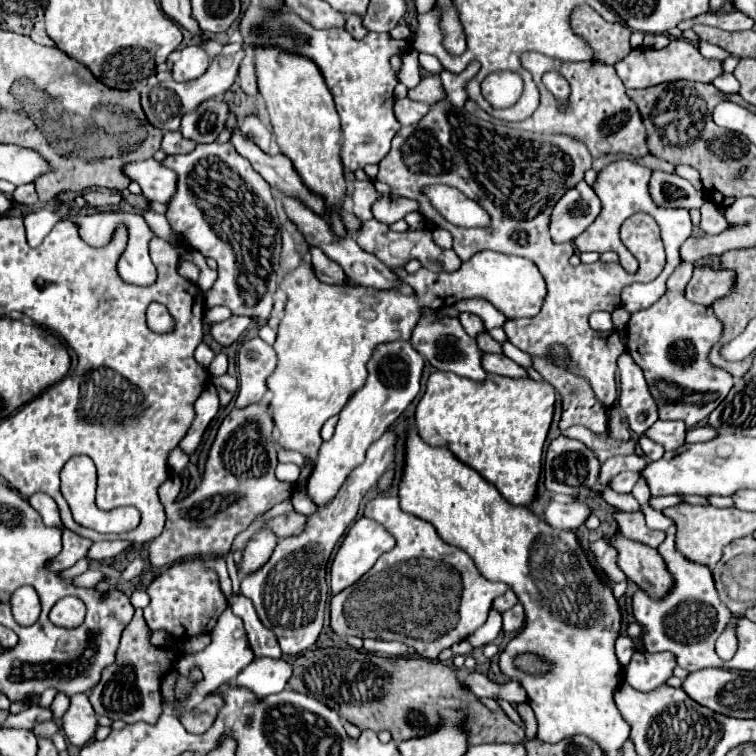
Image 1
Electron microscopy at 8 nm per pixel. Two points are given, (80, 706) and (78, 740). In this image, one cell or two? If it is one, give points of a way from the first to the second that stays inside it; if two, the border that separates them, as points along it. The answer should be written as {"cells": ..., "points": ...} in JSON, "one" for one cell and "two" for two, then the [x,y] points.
{"cells":"one","points":[[84,723]]}

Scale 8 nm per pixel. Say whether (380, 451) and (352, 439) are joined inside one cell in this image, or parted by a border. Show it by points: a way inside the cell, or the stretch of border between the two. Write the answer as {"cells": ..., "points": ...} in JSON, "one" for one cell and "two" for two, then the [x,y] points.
{"cells":"two","points":[[338,493],[343,484],[346,484],[351,472],[363,464],[367,450],[389,430]]}

